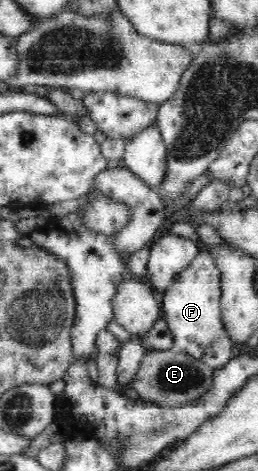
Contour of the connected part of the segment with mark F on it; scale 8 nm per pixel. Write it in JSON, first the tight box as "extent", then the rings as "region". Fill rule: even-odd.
{"extent":[160,249,232,369],"region":[[[202,249],[195,259],[175,278],[172,286],[164,294],[160,294],[161,314],[167,322],[173,341],[171,349],[174,352],[186,353],[204,361],[208,366],[222,369],[232,358],[232,348],[225,336],[224,325],[221,324],[220,274],[215,266],[215,254]]]}

